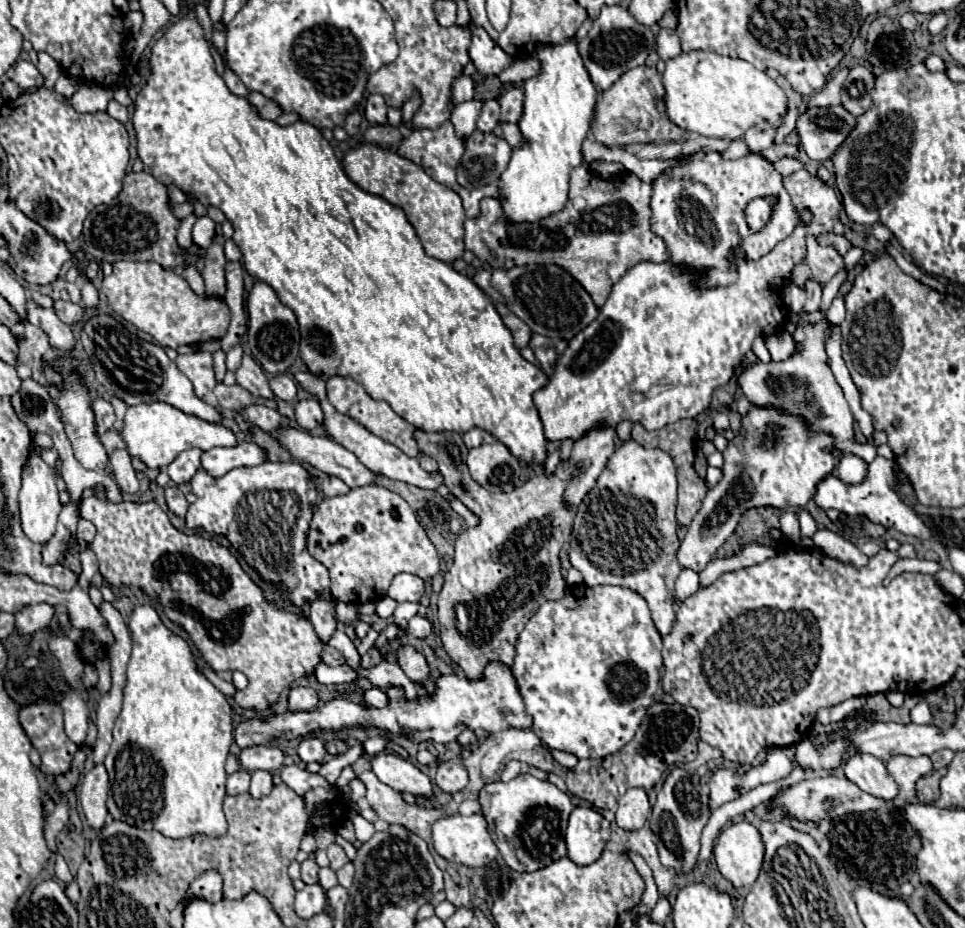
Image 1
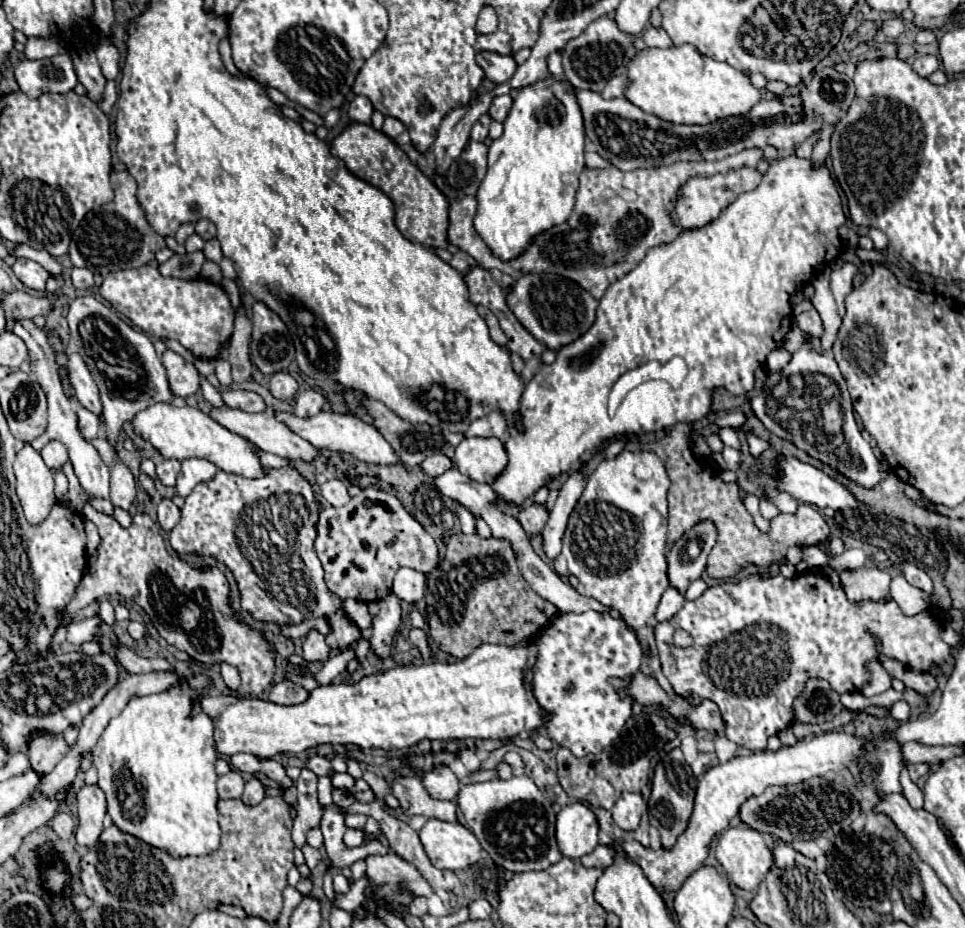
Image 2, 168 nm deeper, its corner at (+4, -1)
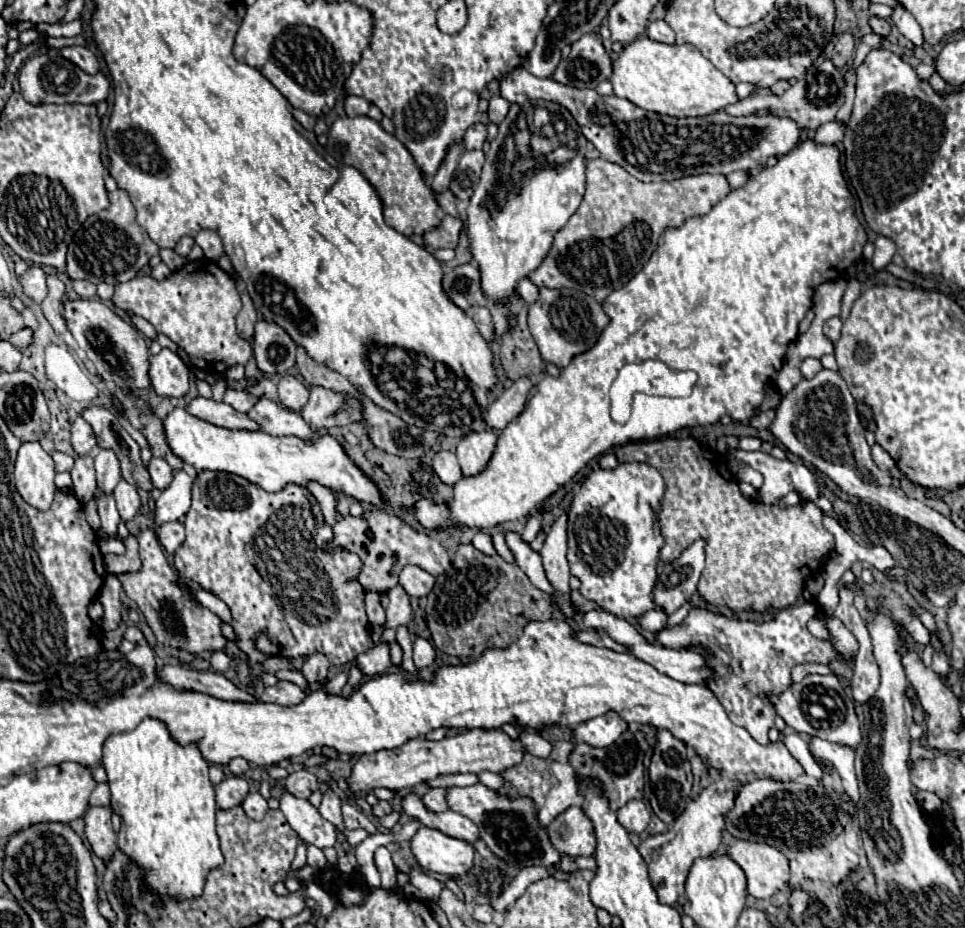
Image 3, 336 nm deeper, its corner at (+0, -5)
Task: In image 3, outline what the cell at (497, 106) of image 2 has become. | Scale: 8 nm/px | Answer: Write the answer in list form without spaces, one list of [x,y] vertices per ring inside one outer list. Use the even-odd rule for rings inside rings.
[[[492,96],[492,98],[490,98],[490,108],[488,108],[490,122],[500,124],[500,122],[506,118],[508,108],[510,108],[510,102],[506,102],[502,96]]]

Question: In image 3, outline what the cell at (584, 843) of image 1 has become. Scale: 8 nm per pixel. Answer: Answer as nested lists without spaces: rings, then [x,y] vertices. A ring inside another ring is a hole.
[[[570,806],[548,826],[550,842],[560,854],[592,856],[596,850],[596,836],[590,818],[580,806]]]

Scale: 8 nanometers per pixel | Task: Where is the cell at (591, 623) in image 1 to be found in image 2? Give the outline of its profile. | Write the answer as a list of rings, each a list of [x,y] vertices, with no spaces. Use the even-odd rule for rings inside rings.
[[[556,614],[534,636],[538,642],[538,662],[534,666],[534,696],[552,718],[542,726],[556,744],[570,748],[574,756],[598,754],[618,738],[632,714],[632,700],[620,698],[610,686],[610,676],[630,678],[640,670],[642,646],[624,620],[598,614]]]

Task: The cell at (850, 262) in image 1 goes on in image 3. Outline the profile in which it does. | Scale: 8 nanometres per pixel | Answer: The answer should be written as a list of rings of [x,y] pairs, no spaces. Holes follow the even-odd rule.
[[[856,278],[848,280],[848,284],[846,284],[846,290],[844,290],[844,296],[842,296],[842,314],[840,314],[842,322],[848,318],[848,314],[850,314],[850,308],[852,308],[852,302],[858,298],[858,294],[860,294],[860,282],[858,282]]]

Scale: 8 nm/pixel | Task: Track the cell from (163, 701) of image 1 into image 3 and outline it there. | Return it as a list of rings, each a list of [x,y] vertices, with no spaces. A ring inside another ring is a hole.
[[[144,718],[134,730],[130,732],[120,732],[120,734],[112,734],[110,738],[106,738],[104,742],[104,748],[102,748],[102,766],[108,774],[108,786],[110,786],[110,792],[112,792],[112,810],[122,818],[122,828],[118,832],[118,848],[122,852],[126,852],[134,862],[138,862],[142,868],[144,868],[144,882],[156,892],[160,894],[162,898],[178,898],[178,900],[184,900],[184,898],[192,898],[192,896],[200,896],[202,894],[202,886],[204,886],[204,878],[208,874],[210,868],[216,868],[224,862],[224,856],[222,856],[222,850],[220,850],[220,838],[218,838],[218,832],[216,832],[216,800],[214,800],[214,786],[210,782],[210,776],[208,776],[208,762],[202,758],[202,752],[198,748],[196,742],[192,744],[186,744],[186,746],[180,746],[172,736],[170,736],[170,730],[168,726],[158,720],[158,718]]]

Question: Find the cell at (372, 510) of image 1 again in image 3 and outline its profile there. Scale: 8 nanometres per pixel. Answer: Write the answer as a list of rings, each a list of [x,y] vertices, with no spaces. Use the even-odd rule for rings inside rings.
[[[368,508],[364,516],[342,516],[332,526],[334,538],[330,540],[330,546],[326,550],[350,550],[356,554],[362,562],[362,570],[356,578],[356,582],[362,584],[366,592],[390,592],[398,584],[398,574],[404,566],[414,564],[426,570],[432,576],[438,576],[450,568],[448,552],[440,546],[438,540],[430,538],[424,532],[414,530],[408,522],[404,522],[394,512],[388,512],[384,508]]]

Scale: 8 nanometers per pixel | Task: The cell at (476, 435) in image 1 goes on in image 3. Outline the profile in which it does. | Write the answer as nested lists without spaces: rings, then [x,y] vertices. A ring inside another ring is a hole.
[[[522,376],[508,390],[504,390],[492,402],[492,406],[490,406],[488,414],[486,414],[488,428],[492,428],[496,432],[504,430],[508,426],[508,422],[512,422],[524,410],[530,388],[532,388],[532,378]]]

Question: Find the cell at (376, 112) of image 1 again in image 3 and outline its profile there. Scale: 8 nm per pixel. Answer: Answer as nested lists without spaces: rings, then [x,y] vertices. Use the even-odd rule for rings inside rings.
[[[348,96],[346,102],[344,102],[344,108],[346,108],[346,114],[348,114],[348,116],[364,116],[364,114],[368,114],[370,104],[368,104],[364,98]]]

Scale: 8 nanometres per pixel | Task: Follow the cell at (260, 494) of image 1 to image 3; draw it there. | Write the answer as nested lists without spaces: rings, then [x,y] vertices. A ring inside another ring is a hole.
[[[206,470],[202,474],[198,474],[196,480],[194,480],[192,506],[186,514],[184,526],[186,526],[186,540],[182,542],[182,546],[174,554],[174,566],[176,566],[176,570],[182,578],[198,582],[202,588],[210,590],[212,594],[216,594],[220,600],[224,600],[228,604],[228,608],[232,610],[232,626],[234,626],[236,634],[240,636],[240,640],[236,644],[240,646],[242,652],[246,652],[250,662],[264,662],[266,660],[266,656],[254,648],[254,638],[260,632],[266,632],[282,648],[280,656],[284,656],[284,658],[298,658],[298,656],[310,656],[314,652],[322,652],[322,654],[326,654],[326,658],[330,660],[332,666],[344,666],[344,664],[352,662],[358,654],[362,654],[364,650],[368,650],[372,646],[372,638],[368,634],[368,618],[366,618],[366,610],[364,610],[364,590],[354,580],[354,576],[360,572],[362,564],[354,554],[350,554],[346,550],[336,552],[336,554],[324,552],[326,542],[332,540],[332,528],[326,526],[326,522],[322,518],[320,504],[316,502],[316,498],[306,488],[290,484],[290,486],[284,486],[282,490],[278,490],[278,492],[266,492],[266,490],[258,488],[256,484],[244,480],[242,476],[228,474],[228,472],[210,472],[210,470]]]

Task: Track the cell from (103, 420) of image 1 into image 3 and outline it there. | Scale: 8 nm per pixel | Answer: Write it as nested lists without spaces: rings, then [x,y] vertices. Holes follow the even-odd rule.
[[[82,416],[72,424],[72,446],[78,454],[90,454],[90,450],[96,448],[94,430],[90,430],[90,424]]]

